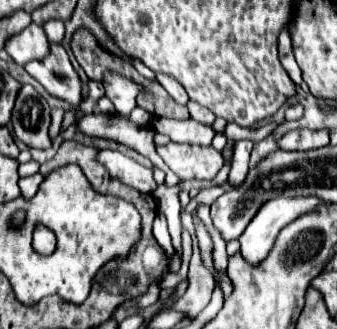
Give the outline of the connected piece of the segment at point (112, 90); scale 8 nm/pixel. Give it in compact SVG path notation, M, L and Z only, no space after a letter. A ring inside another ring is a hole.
M109 72L109 74L103 78L103 86L105 86L105 90L107 90L105 96L107 96L107 98L115 104L115 108L117 108L121 114L125 114L125 116L129 116L131 110L137 106L137 104L135 104L135 98L137 98L137 94L143 90L143 88L139 88L139 84L127 80L125 76L113 74L113 72Z

